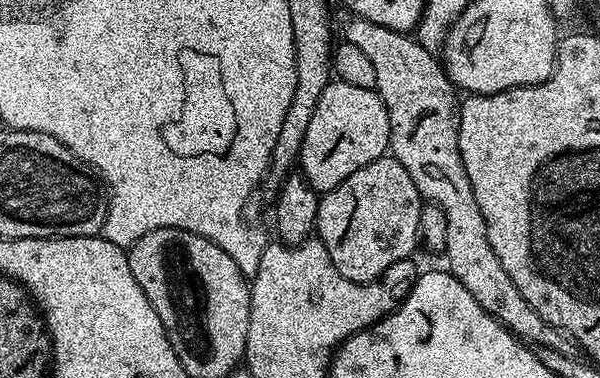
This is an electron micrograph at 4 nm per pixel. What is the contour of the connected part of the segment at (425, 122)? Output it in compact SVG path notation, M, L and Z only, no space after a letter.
M353 17L351 21L352 23L345 28L342 38L343 41L355 44L369 60L374 60L374 72L378 75L375 91L386 104L386 112L390 116L390 140L388 141L388 145L390 147L391 157L396 158L398 164L402 164L402 168L406 168L406 172L410 172L410 180L414 180L414 188L418 188L421 199L424 202L438 204L438 208L442 208L442 212L446 212L446 244L444 245L442 254L443 257L448 257L448 263L446 263L447 269L460 281L462 288L466 288L466 292L470 292L470 296L474 296L474 300L478 300L478 304L482 304L482 308L486 308L486 312L490 312L490 316L498 319L506 329L512 334L515 334L522 342L533 344L538 348L554 348L554 352L562 352L562 356L570 356L571 358L581 357L582 351L578 340L574 340L574 336L570 336L565 330L559 330L557 326L550 324L542 316L538 316L538 312L534 312L534 308L530 308L530 304L526 304L526 296L522 296L522 292L518 292L518 288L514 288L514 280L510 280L509 274L506 273L506 268L502 268L502 260L498 260L498 255L494 253L494 248L490 248L490 236L486 236L486 220L482 220L482 208L478 208L478 200L474 200L474 188L470 184L470 176L466 176L466 168L462 164L462 156L458 148L458 128L460 127L460 107L458 105L458 97L456 98L458 90L448 78L441 59L433 51L427 50L411 33L382 28L382 24L374 24L365 18Z

